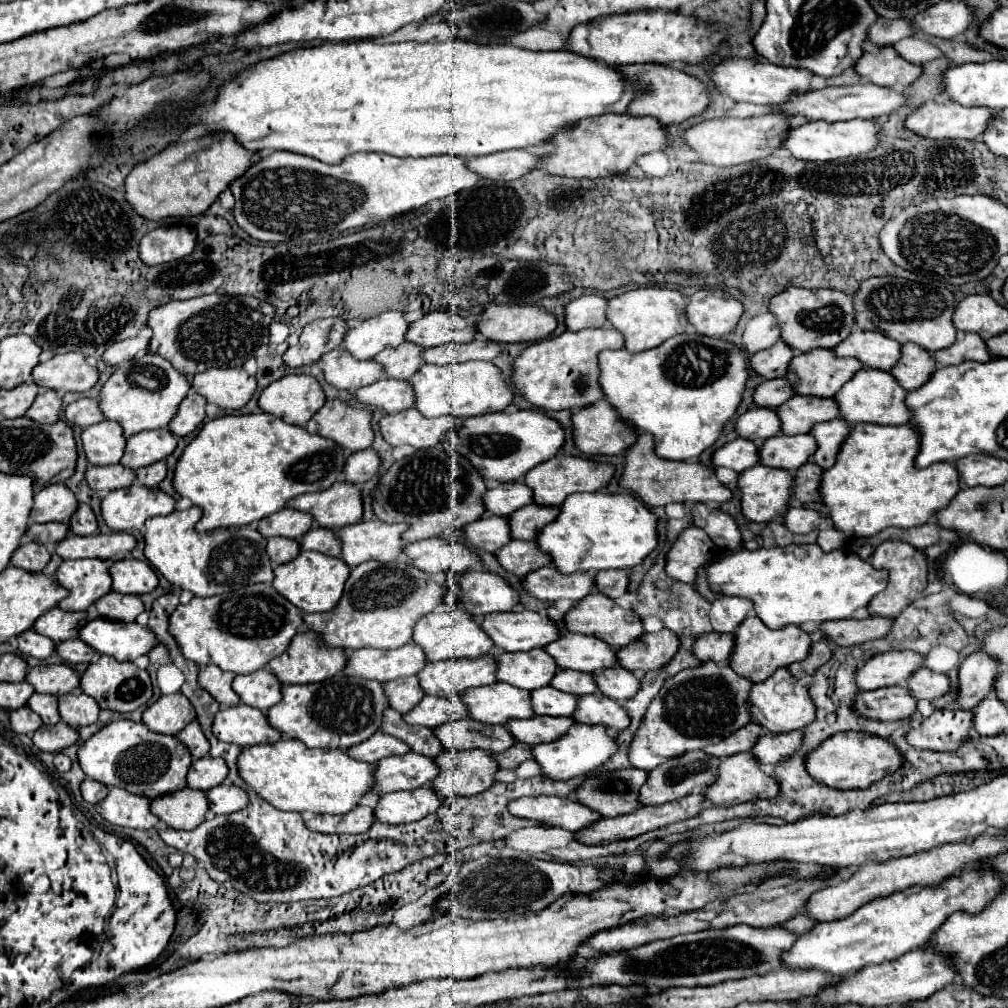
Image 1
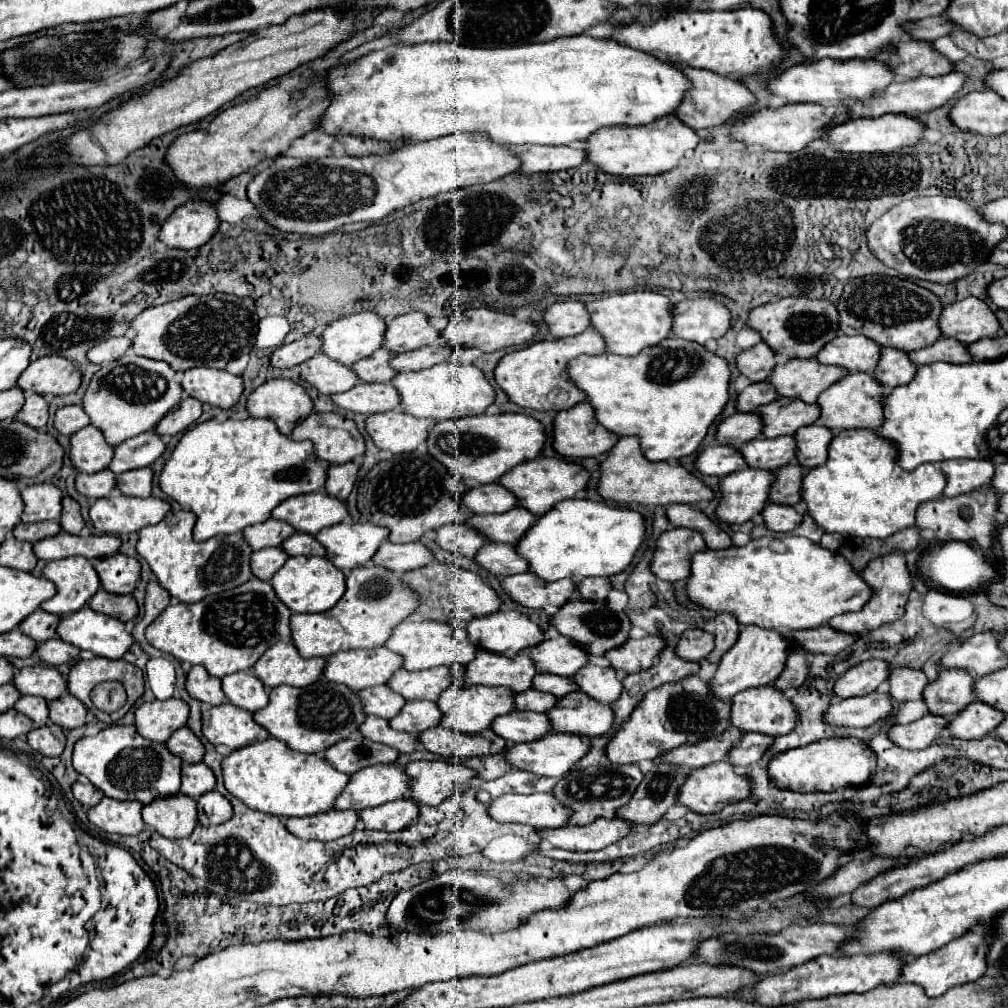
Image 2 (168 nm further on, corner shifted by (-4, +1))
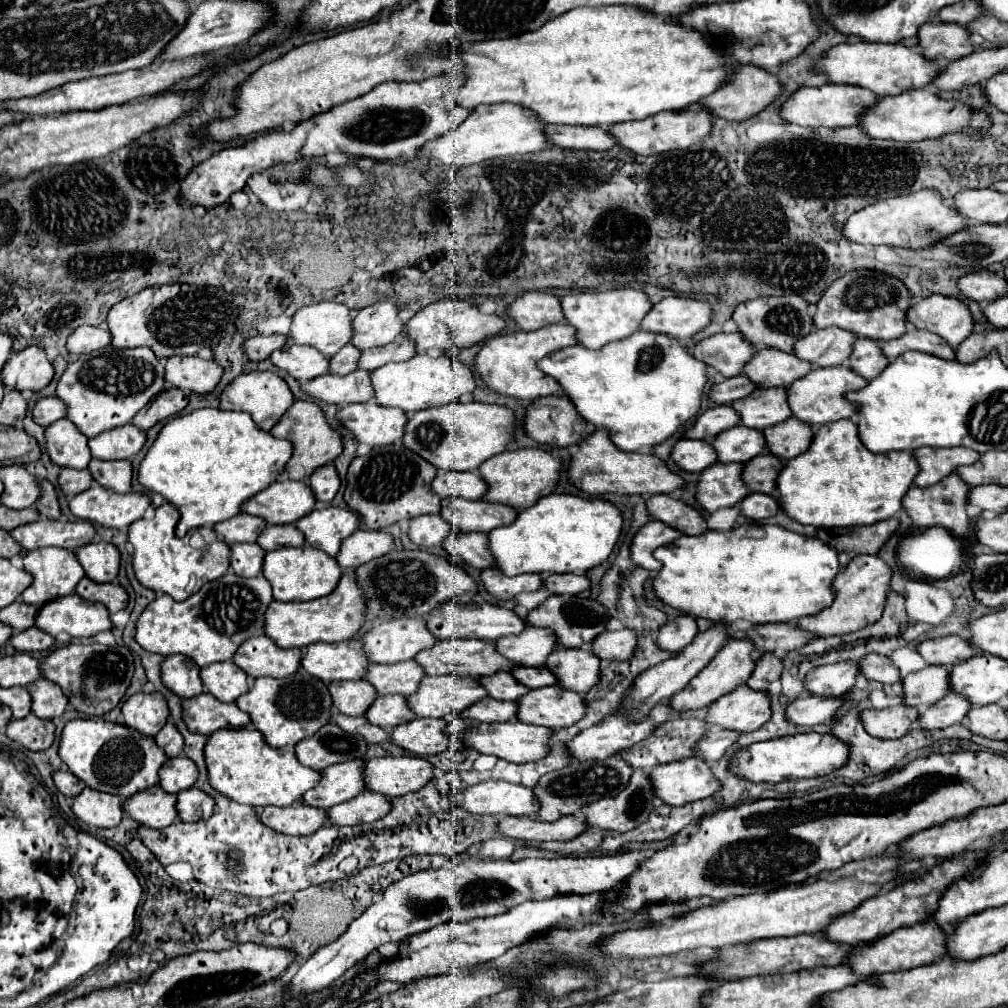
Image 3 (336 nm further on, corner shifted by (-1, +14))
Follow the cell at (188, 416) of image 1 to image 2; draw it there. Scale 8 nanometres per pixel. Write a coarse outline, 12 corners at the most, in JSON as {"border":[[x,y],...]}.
{"border":[[183,398],[157,424],[159,436],[185,432],[201,416],[201,402]]}

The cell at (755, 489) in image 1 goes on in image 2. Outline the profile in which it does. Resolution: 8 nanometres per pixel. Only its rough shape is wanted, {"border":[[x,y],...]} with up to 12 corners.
{"border":[[743,468],[719,480],[721,522],[763,510],[773,472]]}

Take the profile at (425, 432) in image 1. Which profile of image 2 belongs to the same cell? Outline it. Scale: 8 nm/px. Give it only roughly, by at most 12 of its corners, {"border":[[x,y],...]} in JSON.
{"border":[[391,410],[365,430],[377,448],[403,454],[421,446],[435,422]]}

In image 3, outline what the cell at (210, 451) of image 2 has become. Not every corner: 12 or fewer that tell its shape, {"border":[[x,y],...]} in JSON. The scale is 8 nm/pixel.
{"border":[[244,411],[164,425],[138,469],[176,535],[238,515],[294,445]]}

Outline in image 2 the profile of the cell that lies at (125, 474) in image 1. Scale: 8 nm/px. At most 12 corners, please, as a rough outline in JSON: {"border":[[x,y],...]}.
{"border":[[111,470],[77,474],[75,488],[87,500],[115,488]]}

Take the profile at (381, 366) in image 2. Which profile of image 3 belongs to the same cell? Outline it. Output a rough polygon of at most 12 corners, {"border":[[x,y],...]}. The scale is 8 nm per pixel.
{"border":[[352,343],[330,359],[330,373],[348,375],[358,369],[360,349]]}

